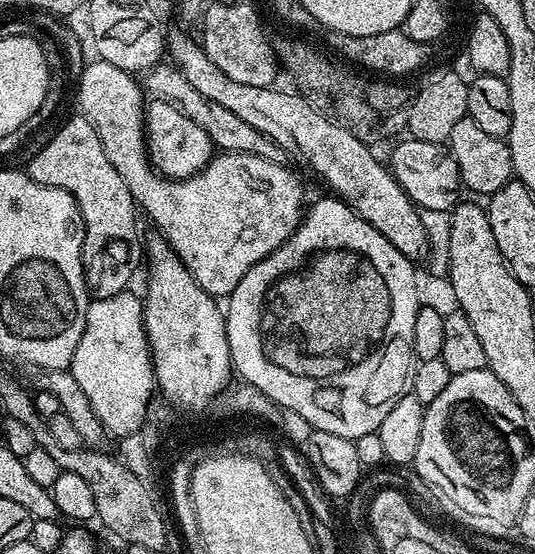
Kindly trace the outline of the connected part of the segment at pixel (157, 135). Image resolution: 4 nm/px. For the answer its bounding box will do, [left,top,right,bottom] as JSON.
[145,99,215,180]

